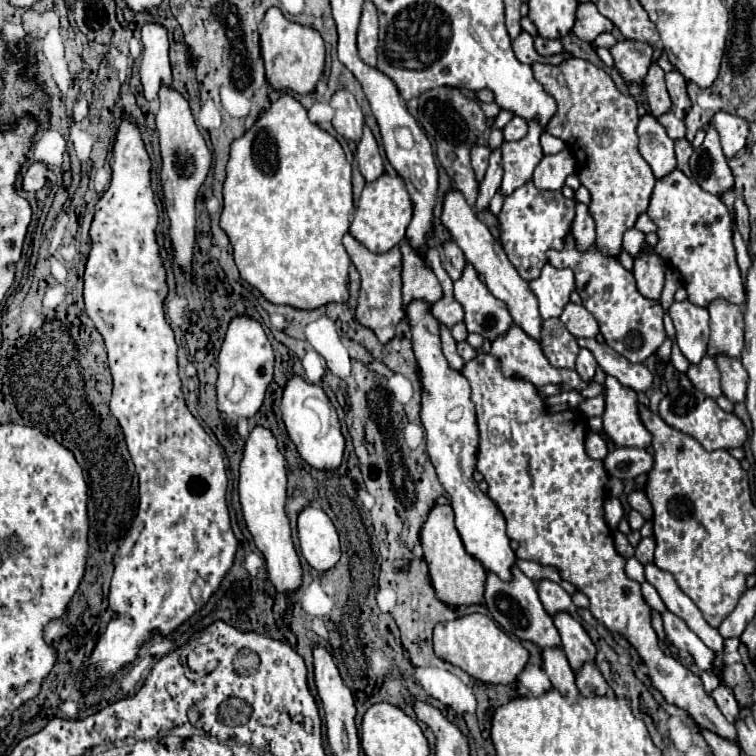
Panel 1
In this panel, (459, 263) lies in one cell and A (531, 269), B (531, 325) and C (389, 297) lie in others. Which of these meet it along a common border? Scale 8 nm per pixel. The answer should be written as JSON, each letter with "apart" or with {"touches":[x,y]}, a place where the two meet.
{"A":"apart","B":{"touches":[460,249]},"C":"apart"}

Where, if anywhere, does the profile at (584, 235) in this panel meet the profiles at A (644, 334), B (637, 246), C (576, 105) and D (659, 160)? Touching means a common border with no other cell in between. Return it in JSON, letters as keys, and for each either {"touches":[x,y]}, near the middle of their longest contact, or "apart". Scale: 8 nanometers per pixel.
{"A":{"touches":[576,246]},"B":"apart","C":{"touches":[594,224]},"D":"apart"}

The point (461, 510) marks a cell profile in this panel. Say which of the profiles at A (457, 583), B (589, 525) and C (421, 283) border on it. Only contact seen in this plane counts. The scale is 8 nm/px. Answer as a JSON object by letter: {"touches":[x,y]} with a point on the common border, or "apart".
{"A":{"touches":[462,540]},"B":{"touches":[475,415]},"C":{"touches":[420,299]}}

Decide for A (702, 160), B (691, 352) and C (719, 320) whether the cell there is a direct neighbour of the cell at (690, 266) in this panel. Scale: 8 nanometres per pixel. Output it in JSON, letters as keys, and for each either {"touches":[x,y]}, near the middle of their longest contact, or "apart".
{"A":{"touches":[704,189]},"B":{"touches":[696,305]},"C":{"touches":[726,301]}}

